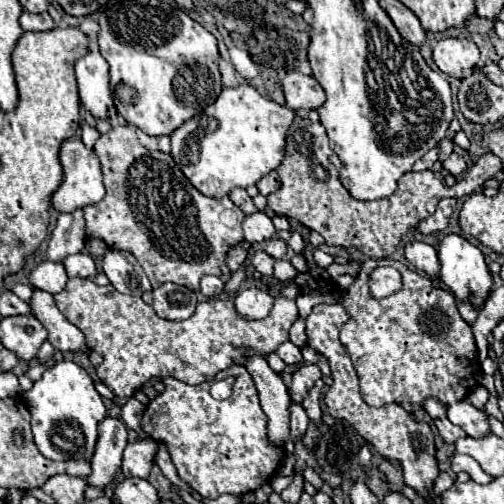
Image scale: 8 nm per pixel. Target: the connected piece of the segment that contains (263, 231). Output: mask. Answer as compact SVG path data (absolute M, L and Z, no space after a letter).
M254 212L246 216L244 220L244 238L254 244L254 242L268 242L276 234L276 228L270 220L268 214L264 212Z

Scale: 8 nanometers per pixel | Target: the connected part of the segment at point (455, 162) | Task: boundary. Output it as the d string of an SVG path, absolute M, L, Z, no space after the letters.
M452 152L442 164L444 164L444 168L446 168L452 176L458 176L458 174L462 174L462 172L466 170L466 162L464 162L464 158L458 156L456 152Z

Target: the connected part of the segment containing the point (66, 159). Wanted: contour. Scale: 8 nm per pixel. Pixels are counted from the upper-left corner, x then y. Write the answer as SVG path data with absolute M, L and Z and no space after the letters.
M70 138L62 142L60 148L60 162L64 168L64 182L52 196L52 206L58 212L70 212L76 208L84 208L88 204L96 204L104 198L104 182L102 182L102 166L94 150L88 150L80 138Z

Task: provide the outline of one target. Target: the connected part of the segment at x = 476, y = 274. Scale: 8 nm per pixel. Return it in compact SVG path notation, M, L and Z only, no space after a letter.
M446 234L438 246L438 260L440 260L440 280L454 292L454 296L458 300L474 296L474 304L476 308L482 306L484 298L488 296L488 292L492 290L492 276L488 272L488 266L484 262L484 254L472 246L466 238L462 238L460 234Z

